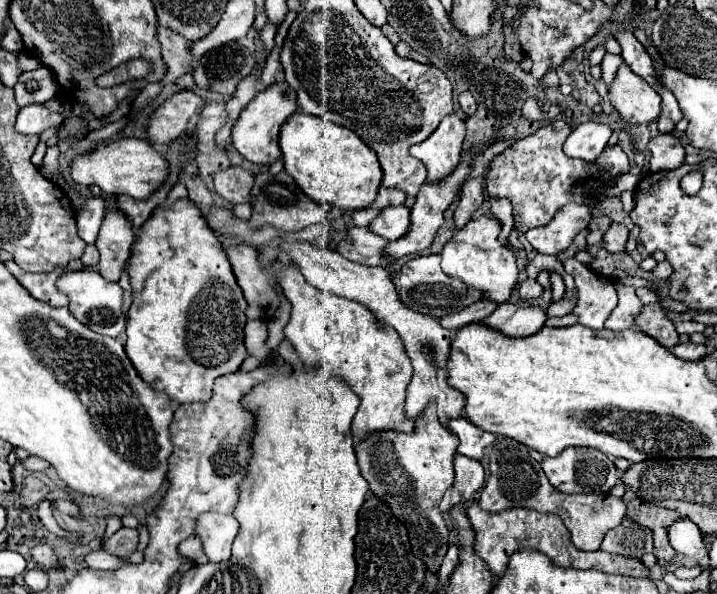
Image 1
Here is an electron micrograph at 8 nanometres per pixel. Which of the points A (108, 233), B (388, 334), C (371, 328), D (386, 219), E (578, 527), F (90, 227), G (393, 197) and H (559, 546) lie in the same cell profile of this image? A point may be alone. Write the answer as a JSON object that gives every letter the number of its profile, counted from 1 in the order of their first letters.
{"A":1,"B":2,"C":2,"D":3,"E":4,"F":5,"G":6,"H":7}

